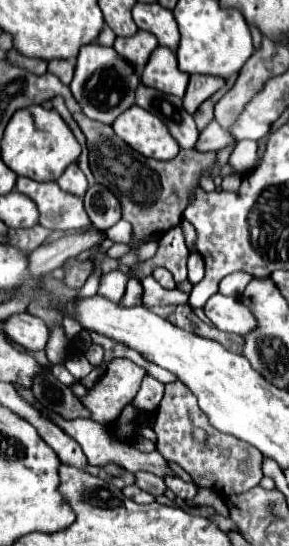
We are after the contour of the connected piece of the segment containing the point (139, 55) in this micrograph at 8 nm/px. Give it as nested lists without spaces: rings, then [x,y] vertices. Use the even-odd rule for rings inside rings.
[[[138,30],[134,36],[118,36],[116,42],[114,42],[114,50],[124,58],[128,60],[138,72],[146,66],[148,62],[148,56],[152,54],[152,50],[158,46],[156,42],[156,36],[152,36],[150,32],[144,32],[144,30]]]

